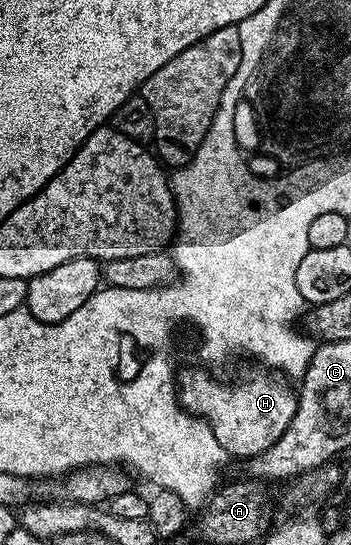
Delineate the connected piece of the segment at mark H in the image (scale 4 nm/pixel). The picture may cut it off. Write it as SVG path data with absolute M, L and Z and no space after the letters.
M259 369L256 375L226 387L211 379L207 371L187 371L178 376L177 394L179 404L189 414L207 420L213 429L213 437L217 437L217 445L221 445L228 456L235 458L236 455L240 461L246 461L255 455L263 455L279 440L281 433L289 429L289 421L293 421L297 397L292 388L290 391L282 381L282 378Z

